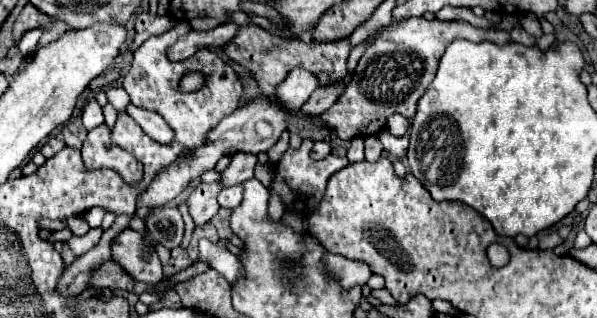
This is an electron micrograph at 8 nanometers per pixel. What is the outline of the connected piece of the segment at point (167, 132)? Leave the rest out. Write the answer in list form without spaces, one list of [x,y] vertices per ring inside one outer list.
[[[128,104],[126,112],[140,124],[140,128],[142,128],[152,140],[156,140],[156,142],[160,142],[160,144],[170,144],[170,142],[172,142],[174,132],[172,132],[172,128],[166,124],[166,120],[164,120],[158,112],[152,112],[152,110],[134,106],[134,104]]]

